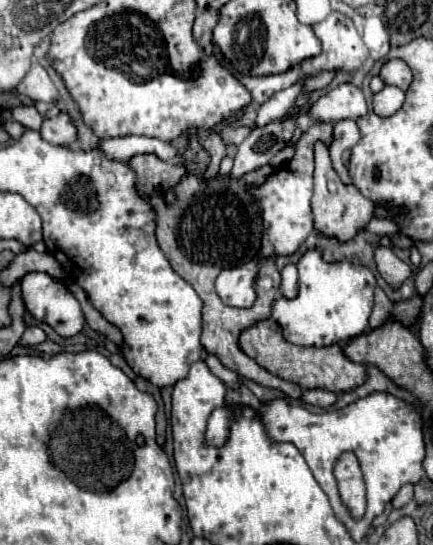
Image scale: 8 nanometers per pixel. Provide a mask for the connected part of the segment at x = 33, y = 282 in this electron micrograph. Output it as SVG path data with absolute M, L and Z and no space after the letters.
M26 273L20 279L20 287L22 287L22 297L24 303L28 305L28 311L38 319L38 321L46 321L58 335L62 337L72 337L76 333L82 331L84 325L84 315L80 311L80 303L74 299L74 295L66 289L66 285L58 279L52 279L46 273Z

